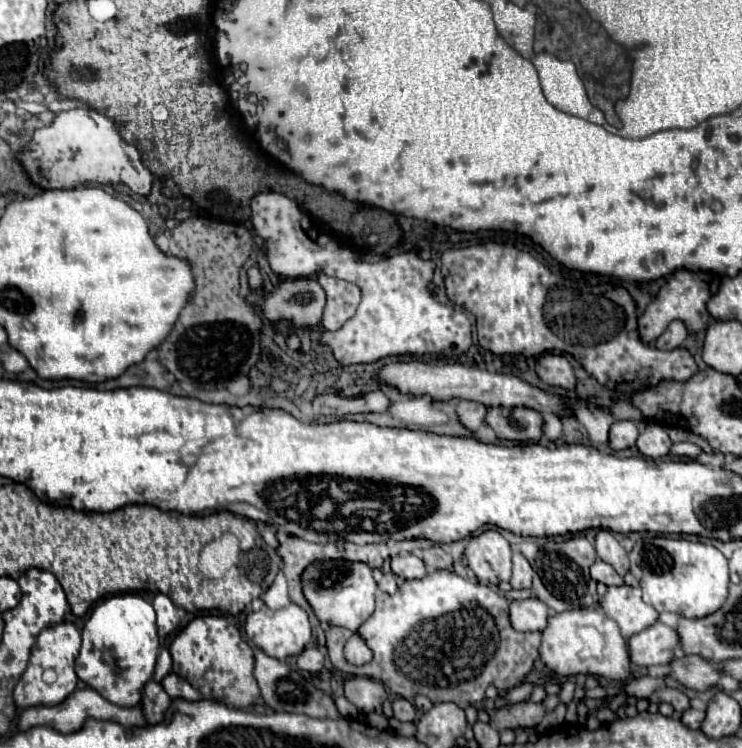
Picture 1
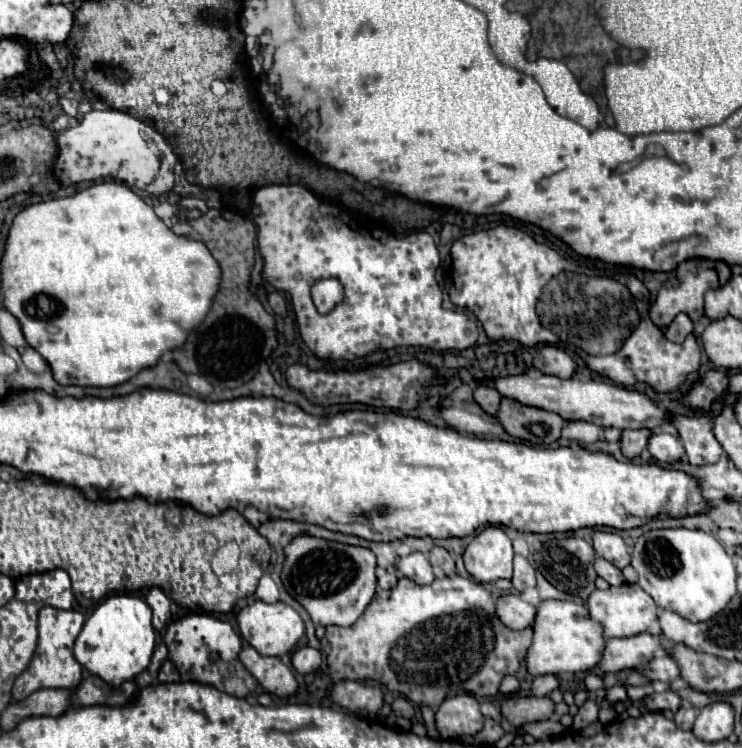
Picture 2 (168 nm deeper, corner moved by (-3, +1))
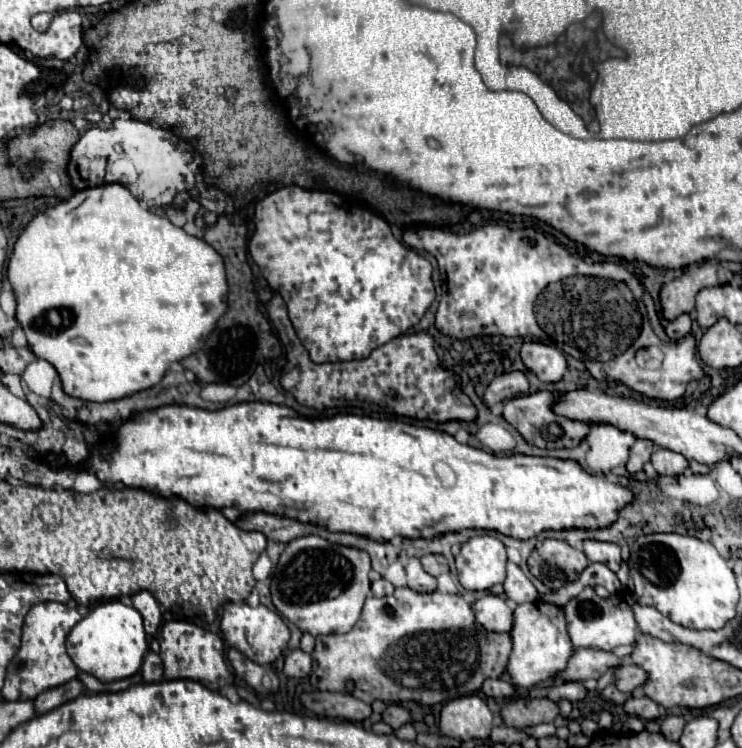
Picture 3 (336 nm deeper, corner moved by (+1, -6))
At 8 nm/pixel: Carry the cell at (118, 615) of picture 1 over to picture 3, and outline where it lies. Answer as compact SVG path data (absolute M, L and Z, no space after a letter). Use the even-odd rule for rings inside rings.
M118 600L102 602L70 630L66 638L66 650L82 672L96 676L102 682L128 678L140 670L144 652L148 650L142 616L136 608Z

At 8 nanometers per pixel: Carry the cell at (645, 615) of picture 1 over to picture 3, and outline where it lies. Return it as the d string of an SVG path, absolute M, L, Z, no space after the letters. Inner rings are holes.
M586 586L576 598L564 606L566 630L574 648L592 648L592 650L614 650L622 644L634 644L638 636L636 620L632 616L632 604L636 600L628 594L600 598L592 586Z

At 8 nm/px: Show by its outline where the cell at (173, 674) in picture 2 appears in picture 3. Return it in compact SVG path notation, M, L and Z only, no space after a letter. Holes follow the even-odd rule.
M146 652L144 656L144 662L142 662L142 678L144 682L156 682L156 680L162 680L162 660L156 652Z

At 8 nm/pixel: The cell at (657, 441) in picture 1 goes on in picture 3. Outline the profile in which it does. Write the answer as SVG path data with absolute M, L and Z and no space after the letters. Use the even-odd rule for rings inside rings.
M656 448L650 462L662 476L680 476L688 468L688 460L682 454L666 448Z

